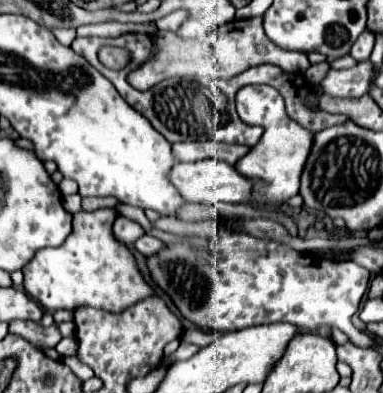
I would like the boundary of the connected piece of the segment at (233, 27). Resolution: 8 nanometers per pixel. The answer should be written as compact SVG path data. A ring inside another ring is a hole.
M250 18L250 20L232 20L228 24L222 24L210 34L212 42L212 54L216 60L216 68L220 72L220 78L232 78L252 66L260 64L274 64L280 66L284 72L306 72L310 68L310 62L304 52L288 52L280 50L262 28L262 18Z

